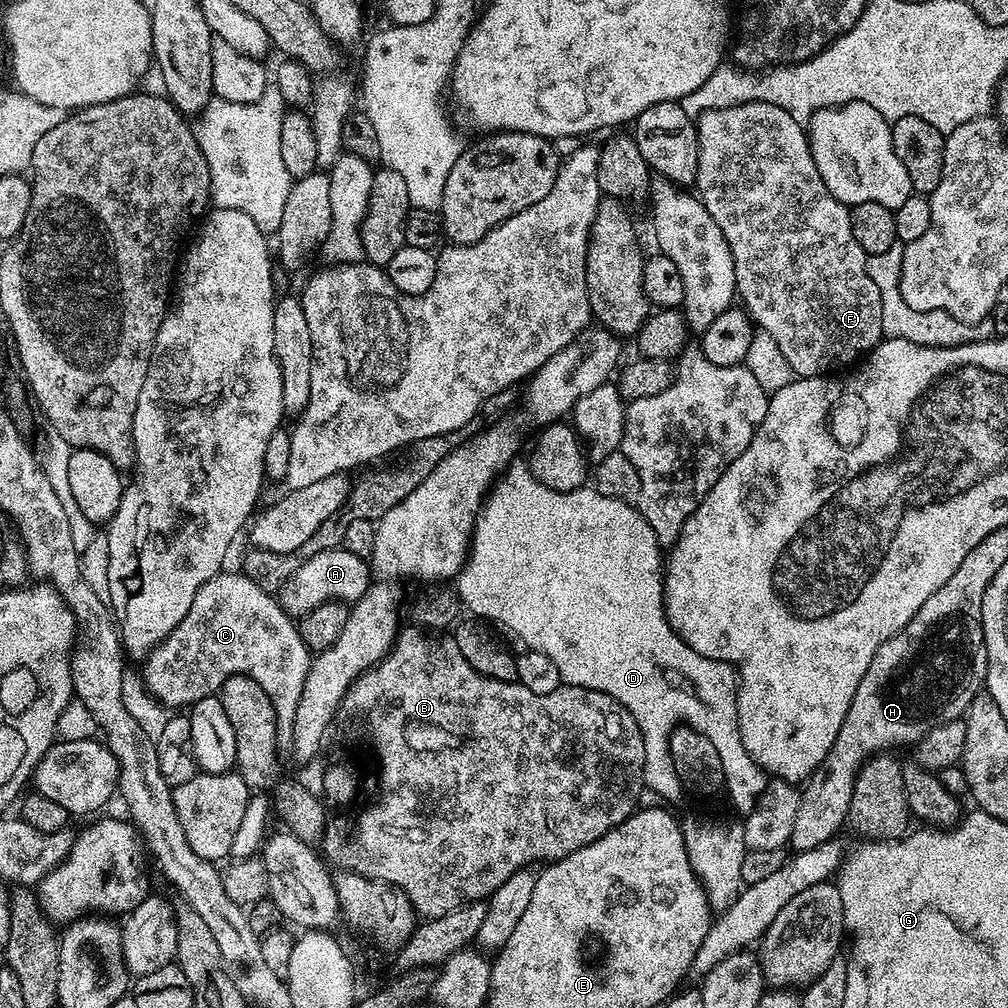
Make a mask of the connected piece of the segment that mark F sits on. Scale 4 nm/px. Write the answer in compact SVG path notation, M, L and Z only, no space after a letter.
M746 102L738 106L726 106L722 110L706 110L695 121L698 134L698 174L695 191L700 201L710 210L710 218L718 222L718 230L726 238L730 246L730 254L734 254L734 274L736 275L736 294L753 323L770 334L778 348L789 362L793 375L800 378L825 375L840 370L842 366L859 361L874 349L883 339L882 298L878 286L874 286L874 278L868 273L868 258L862 246L854 239L854 230L850 230L849 205L838 202L830 190L826 190L826 182L822 182L822 174L818 174L818 166L814 166L812 151L808 145L808 133L805 125L795 120L782 106L770 106L770 102Z

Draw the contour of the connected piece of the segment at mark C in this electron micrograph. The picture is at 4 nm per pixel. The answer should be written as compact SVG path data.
M221 571L201 586L186 618L143 661L144 687L167 709L184 710L202 698L217 695L218 682L231 676L249 676L274 702L278 738L291 741L310 651L300 637L297 621L280 607L273 593L262 590L239 571L228 571Z

